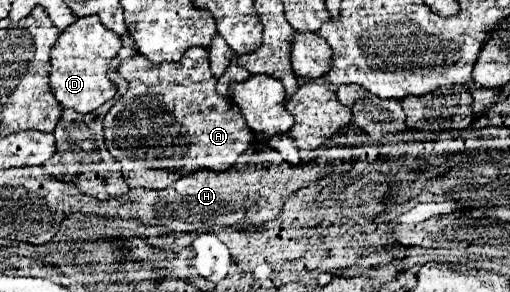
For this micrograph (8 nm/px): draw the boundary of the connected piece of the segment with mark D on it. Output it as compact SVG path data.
M97 16L77 18L67 30L63 30L57 42L51 48L51 92L57 102L75 112L87 114L97 110L101 104L111 100L117 92L117 86L107 78L109 64L121 48L121 38L107 30Z

